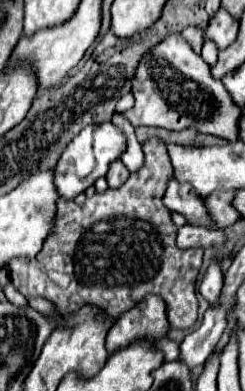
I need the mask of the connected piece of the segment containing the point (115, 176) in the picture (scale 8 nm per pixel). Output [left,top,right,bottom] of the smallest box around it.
[107,160,129,188]

